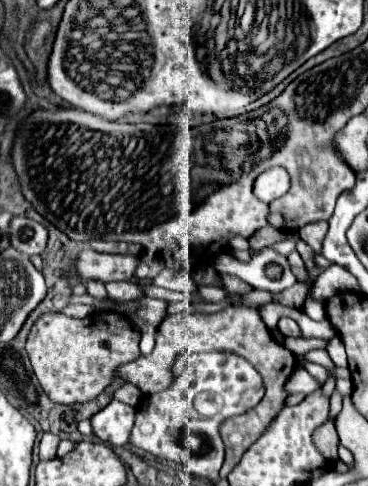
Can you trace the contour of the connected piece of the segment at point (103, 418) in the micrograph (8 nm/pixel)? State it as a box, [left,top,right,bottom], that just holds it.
[90,400,136,446]

